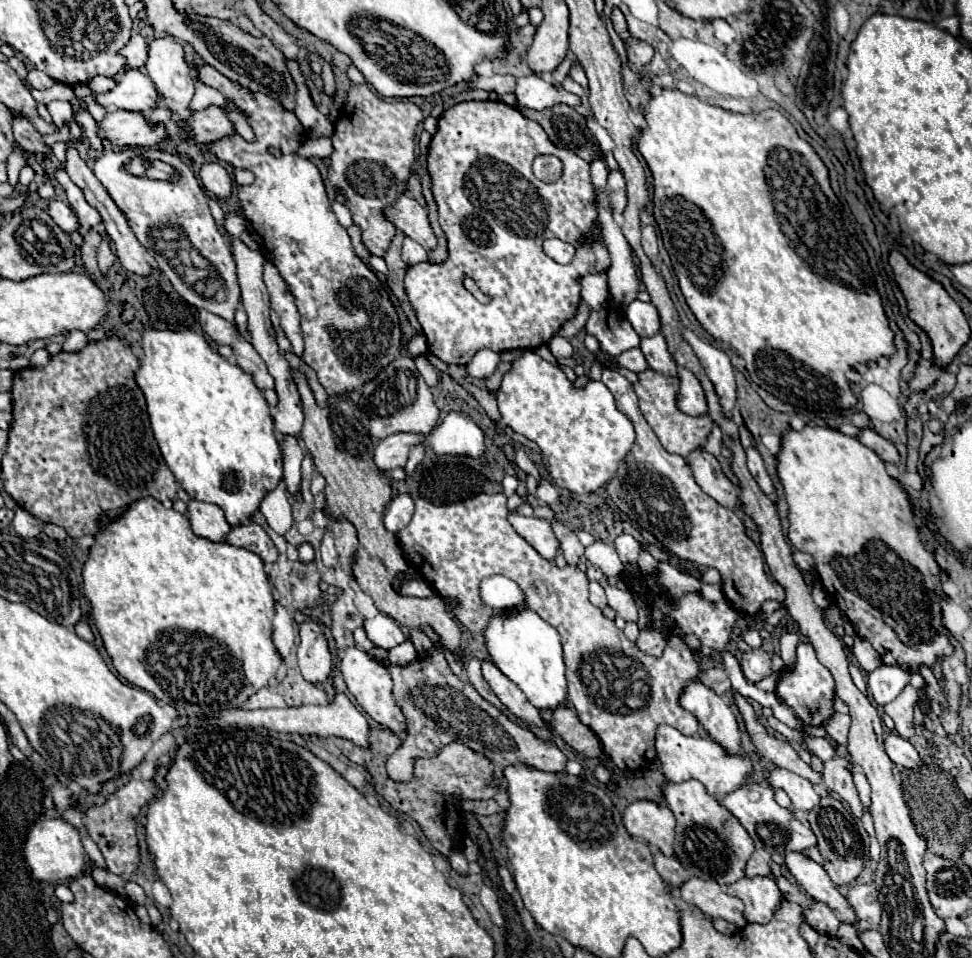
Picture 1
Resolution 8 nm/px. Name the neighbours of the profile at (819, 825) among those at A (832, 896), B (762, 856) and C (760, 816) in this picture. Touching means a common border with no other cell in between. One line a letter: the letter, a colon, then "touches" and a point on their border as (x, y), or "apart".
A: touches (829, 876)
B: apart
C: touches (811, 830)

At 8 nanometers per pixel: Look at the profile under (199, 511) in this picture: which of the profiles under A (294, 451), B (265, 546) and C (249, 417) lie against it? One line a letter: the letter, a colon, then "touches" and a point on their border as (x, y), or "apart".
A: apart
B: touches (228, 534)
C: touches (218, 506)

